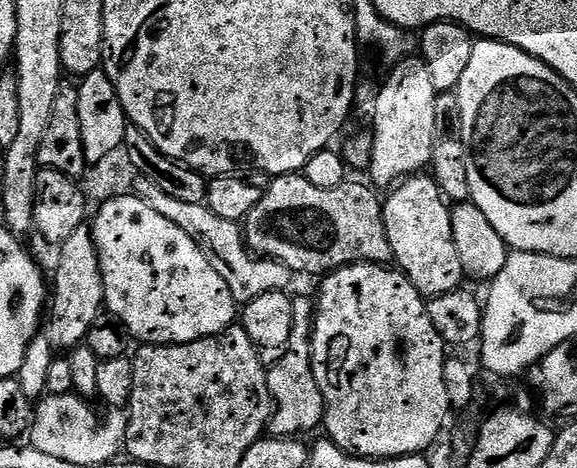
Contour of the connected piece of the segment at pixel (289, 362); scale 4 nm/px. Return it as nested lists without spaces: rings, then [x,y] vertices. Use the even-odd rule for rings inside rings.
[[[306,296],[293,297],[294,325],[292,338],[286,351],[269,365],[266,373],[268,390],[272,401],[273,412],[268,425],[275,436],[301,437],[301,432],[310,432],[313,428],[321,429],[326,419],[326,403],[324,394],[316,386],[314,371],[310,365],[310,334],[315,301]]]

